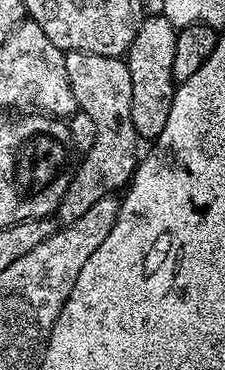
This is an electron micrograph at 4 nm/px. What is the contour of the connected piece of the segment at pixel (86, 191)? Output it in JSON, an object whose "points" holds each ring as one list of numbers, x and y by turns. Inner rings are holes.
{"points":[[68,52,62,60,61,67,67,77,67,88,79,103,78,111,87,112,97,125,97,138,82,157,83,161,80,164,78,161,63,196,63,203,57,209,57,216,68,226,81,218,81,214,87,213,93,202,101,202,101,198,118,193,118,188,122,189,135,175,140,157,135,156,137,137,131,117,132,90,126,59,92,52]]}

